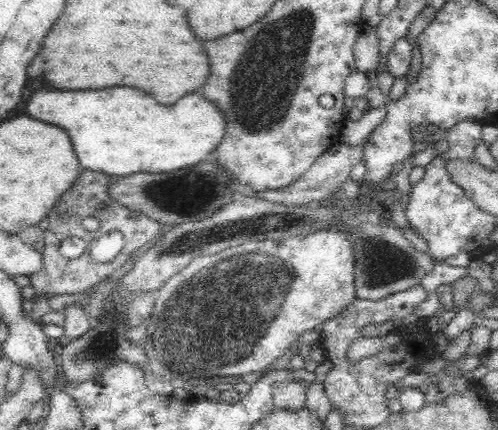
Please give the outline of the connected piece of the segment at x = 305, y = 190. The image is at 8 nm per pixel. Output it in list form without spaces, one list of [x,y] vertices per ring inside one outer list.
[[[369,137],[364,139],[363,142],[357,146],[342,144],[337,152],[325,151],[307,169],[307,172],[304,173],[299,180],[296,180],[294,183],[291,183],[282,189],[263,191],[260,193],[259,197],[284,206],[297,206],[315,204],[332,196],[332,193],[339,190],[344,180],[349,177],[352,167],[357,163],[360,163],[363,154],[363,145],[367,142],[368,138]]]

